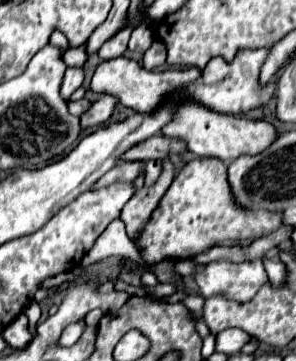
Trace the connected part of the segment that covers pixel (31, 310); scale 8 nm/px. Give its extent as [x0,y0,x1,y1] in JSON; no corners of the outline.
[23,300,41,335]

